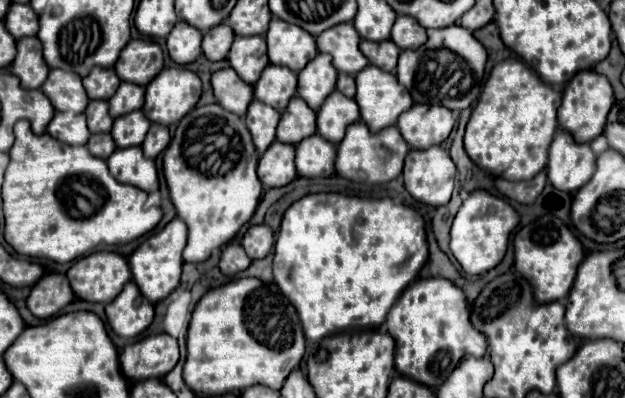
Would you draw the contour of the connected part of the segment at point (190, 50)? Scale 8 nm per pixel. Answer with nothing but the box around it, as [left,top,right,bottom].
[166,20,202,64]

